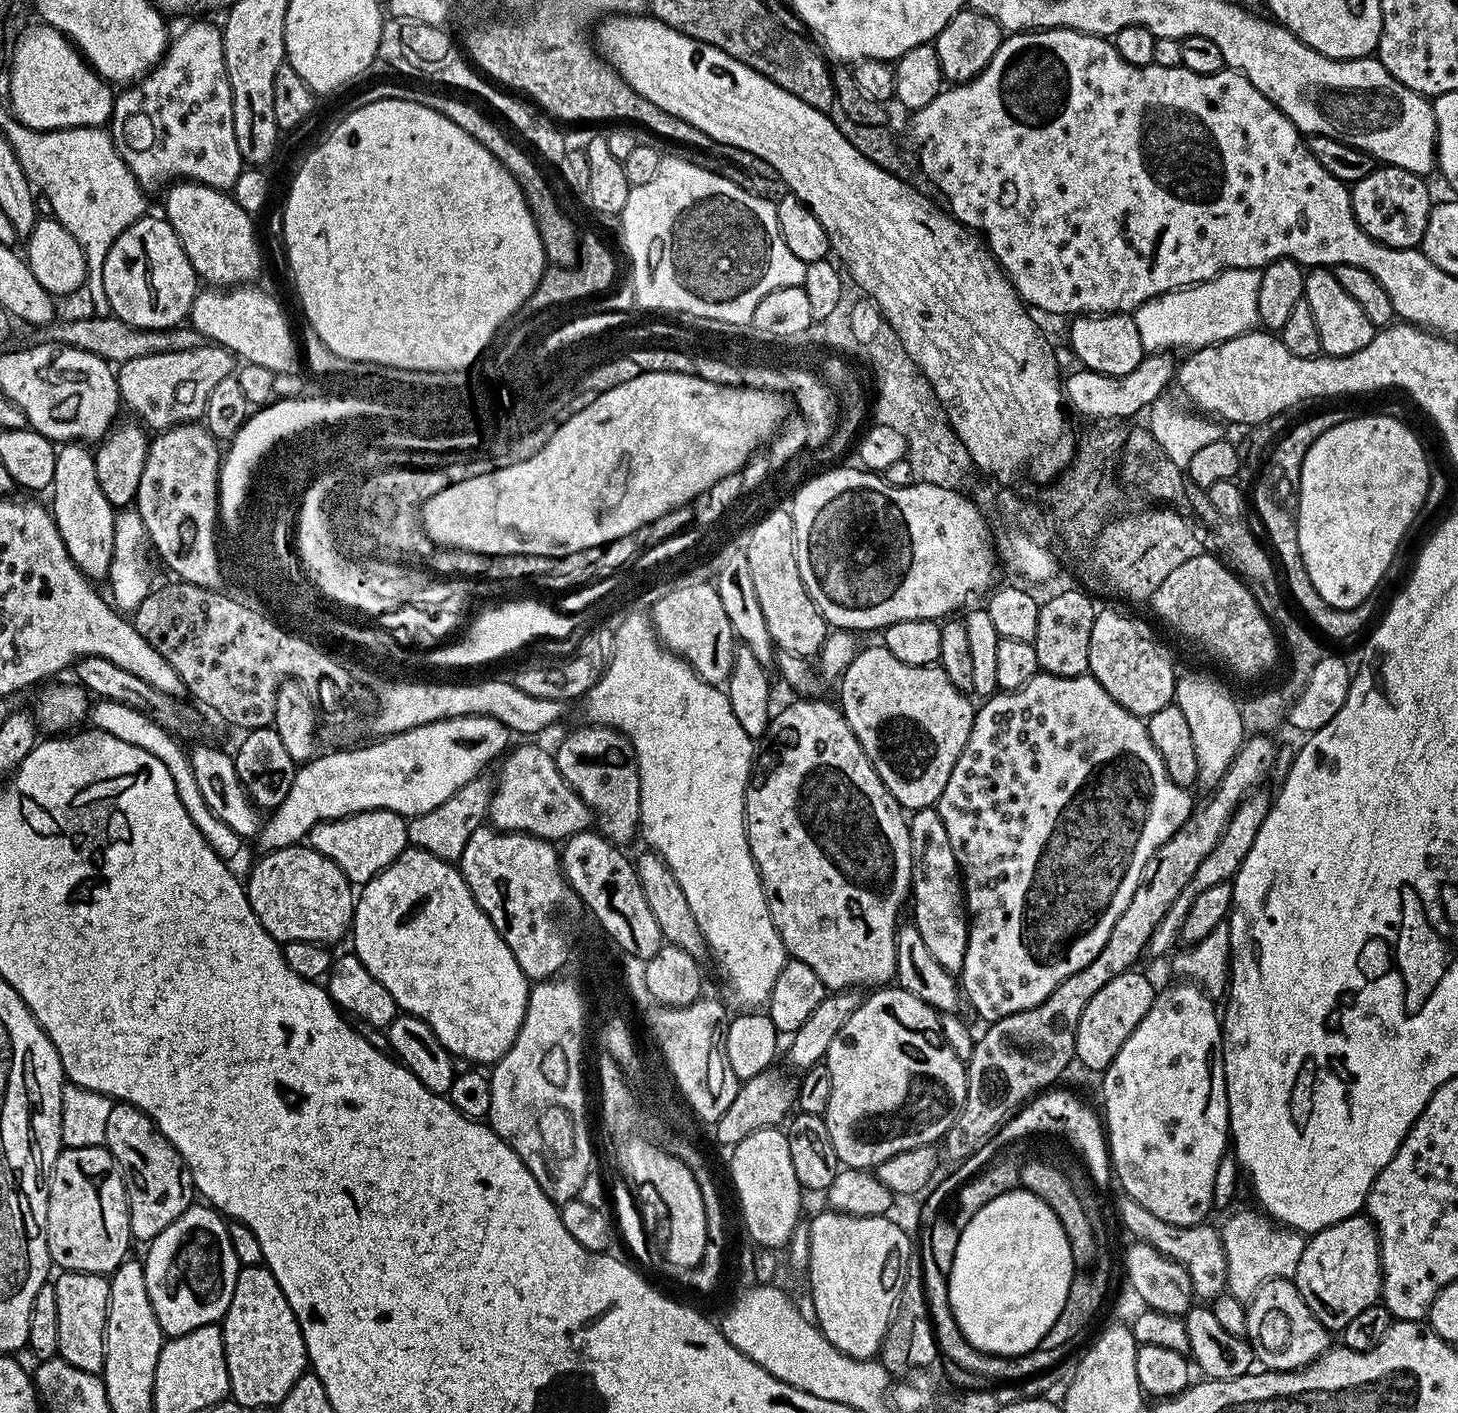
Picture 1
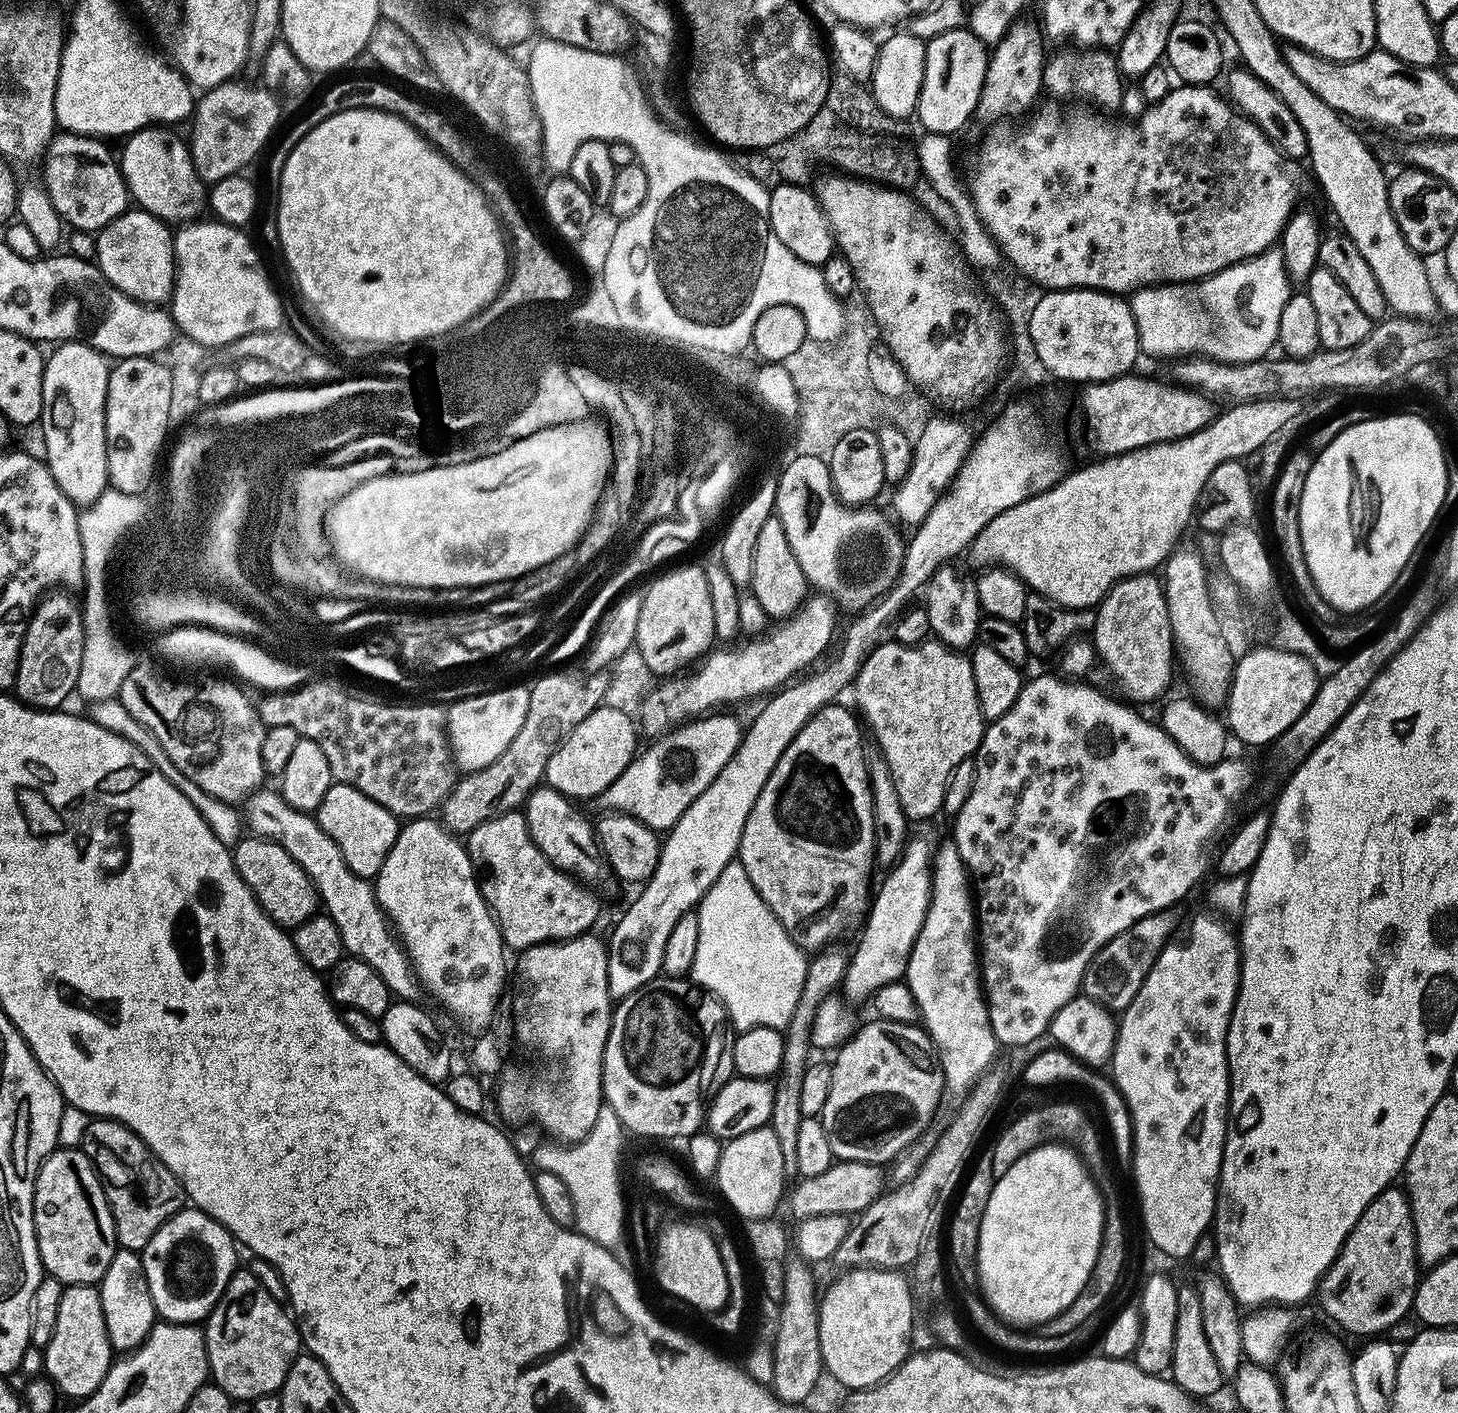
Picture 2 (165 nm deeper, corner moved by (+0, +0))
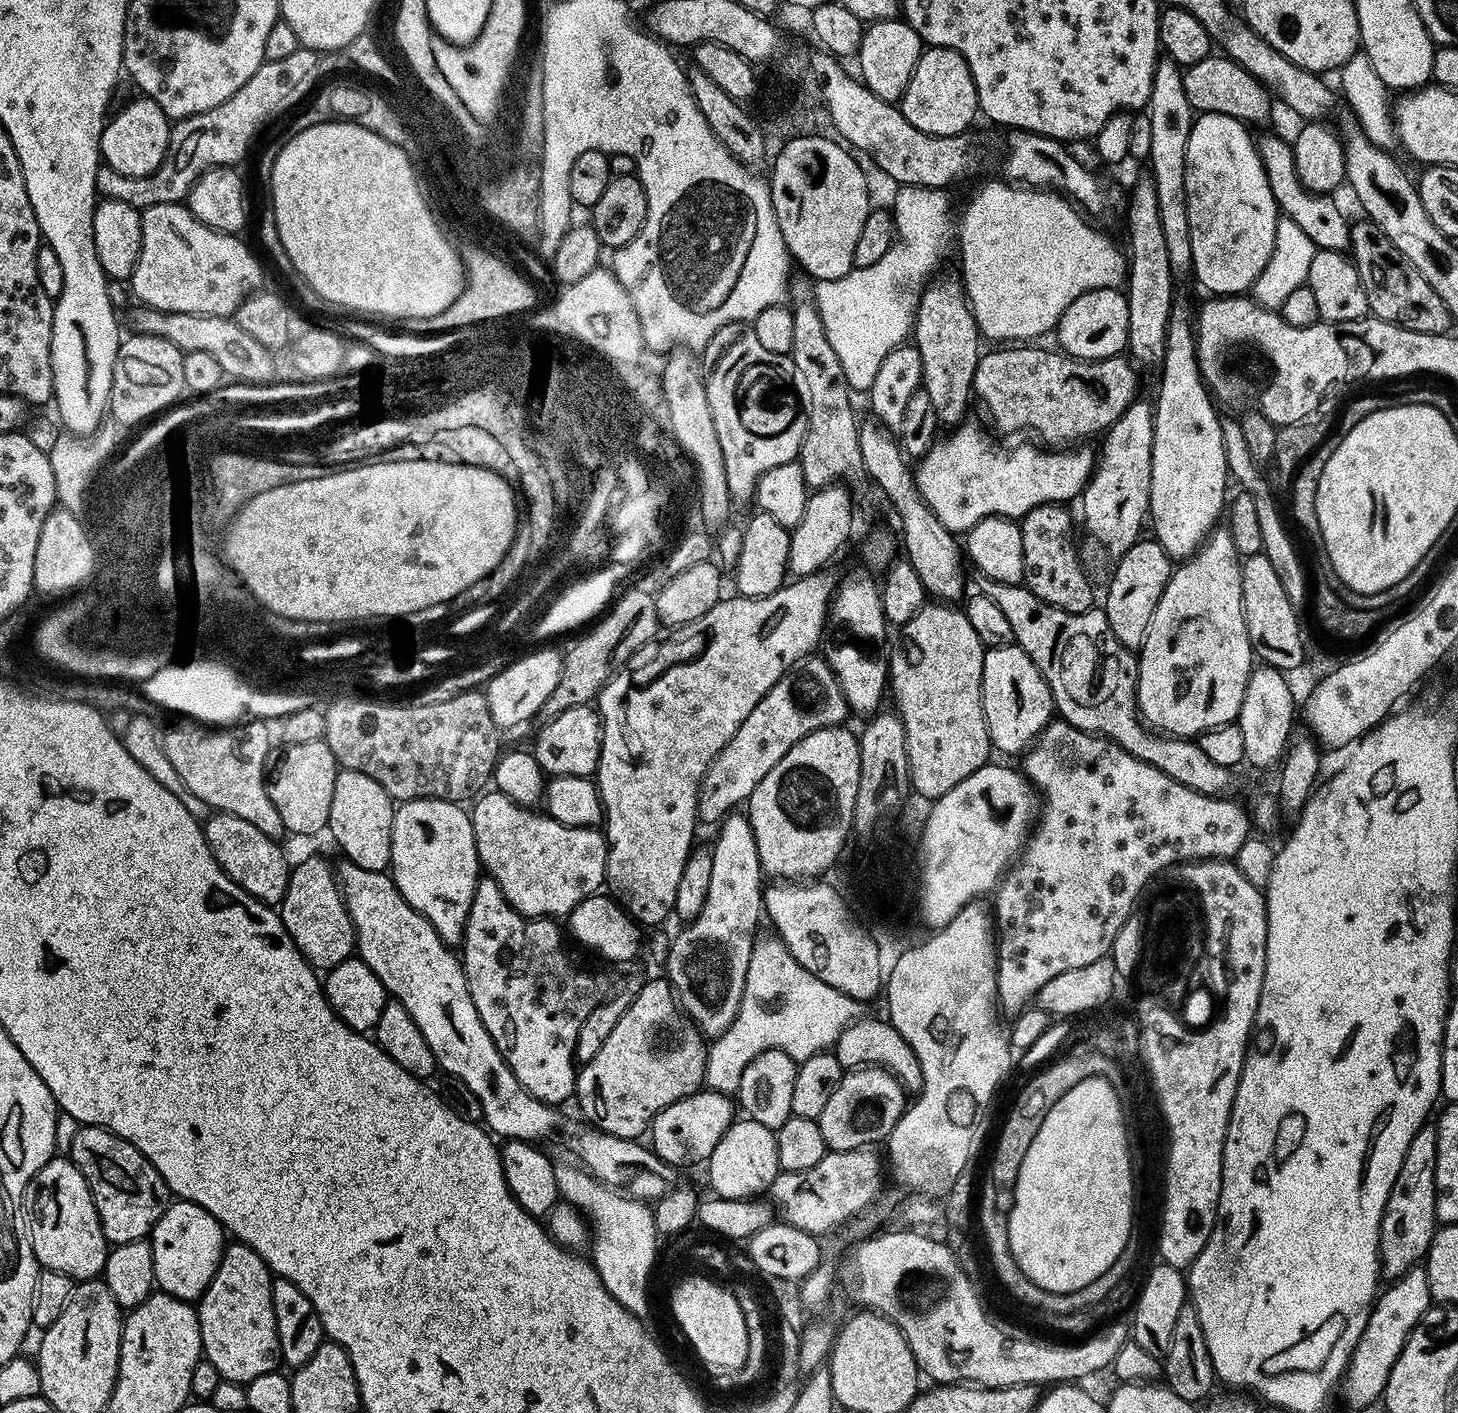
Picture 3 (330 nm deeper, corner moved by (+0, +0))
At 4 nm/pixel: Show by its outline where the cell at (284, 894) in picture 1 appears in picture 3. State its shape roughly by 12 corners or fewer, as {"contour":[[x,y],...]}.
{"contour":[[229,812],[203,821],[222,870],[279,905],[290,863],[277,841]]}

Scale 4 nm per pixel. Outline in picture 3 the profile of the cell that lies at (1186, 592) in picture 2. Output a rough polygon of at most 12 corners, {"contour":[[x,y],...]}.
{"contour":[[1172,300],[1154,400],[1148,516],[1198,551],[1230,485],[1221,415]]}

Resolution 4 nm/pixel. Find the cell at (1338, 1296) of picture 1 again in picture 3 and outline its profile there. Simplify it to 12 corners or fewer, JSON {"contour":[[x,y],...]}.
{"contour":[[1435,1127],[1419,1128],[1380,1227],[1385,1277],[1427,1257],[1436,1218]]}

